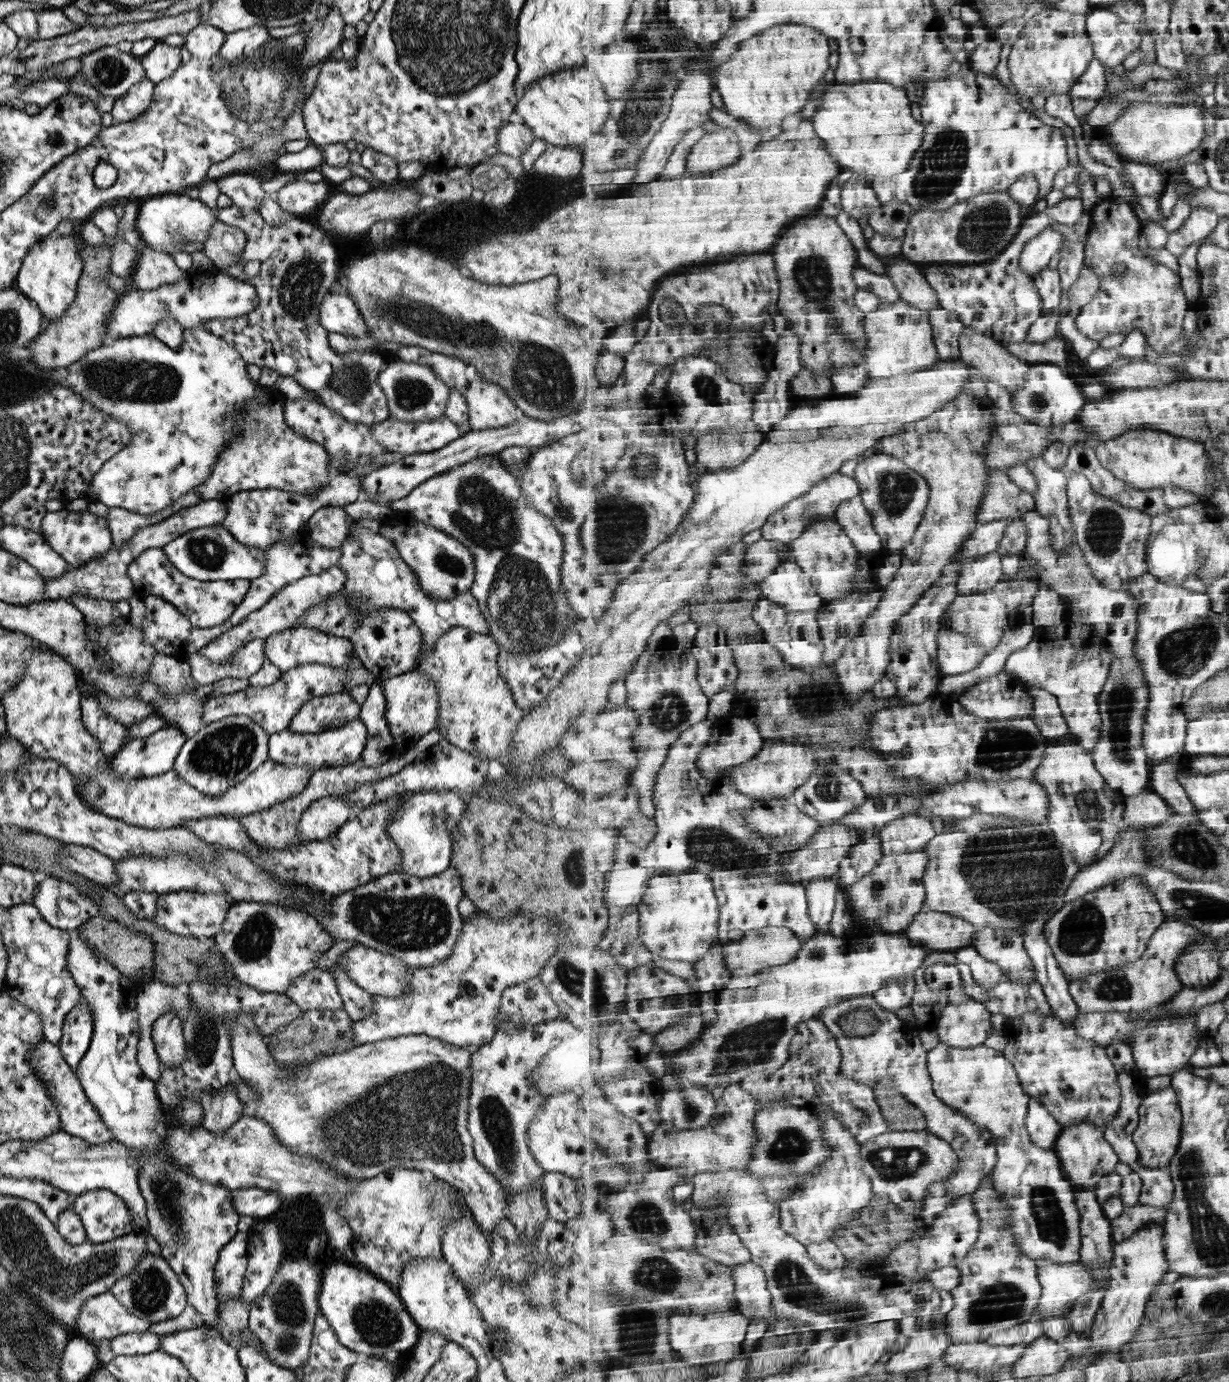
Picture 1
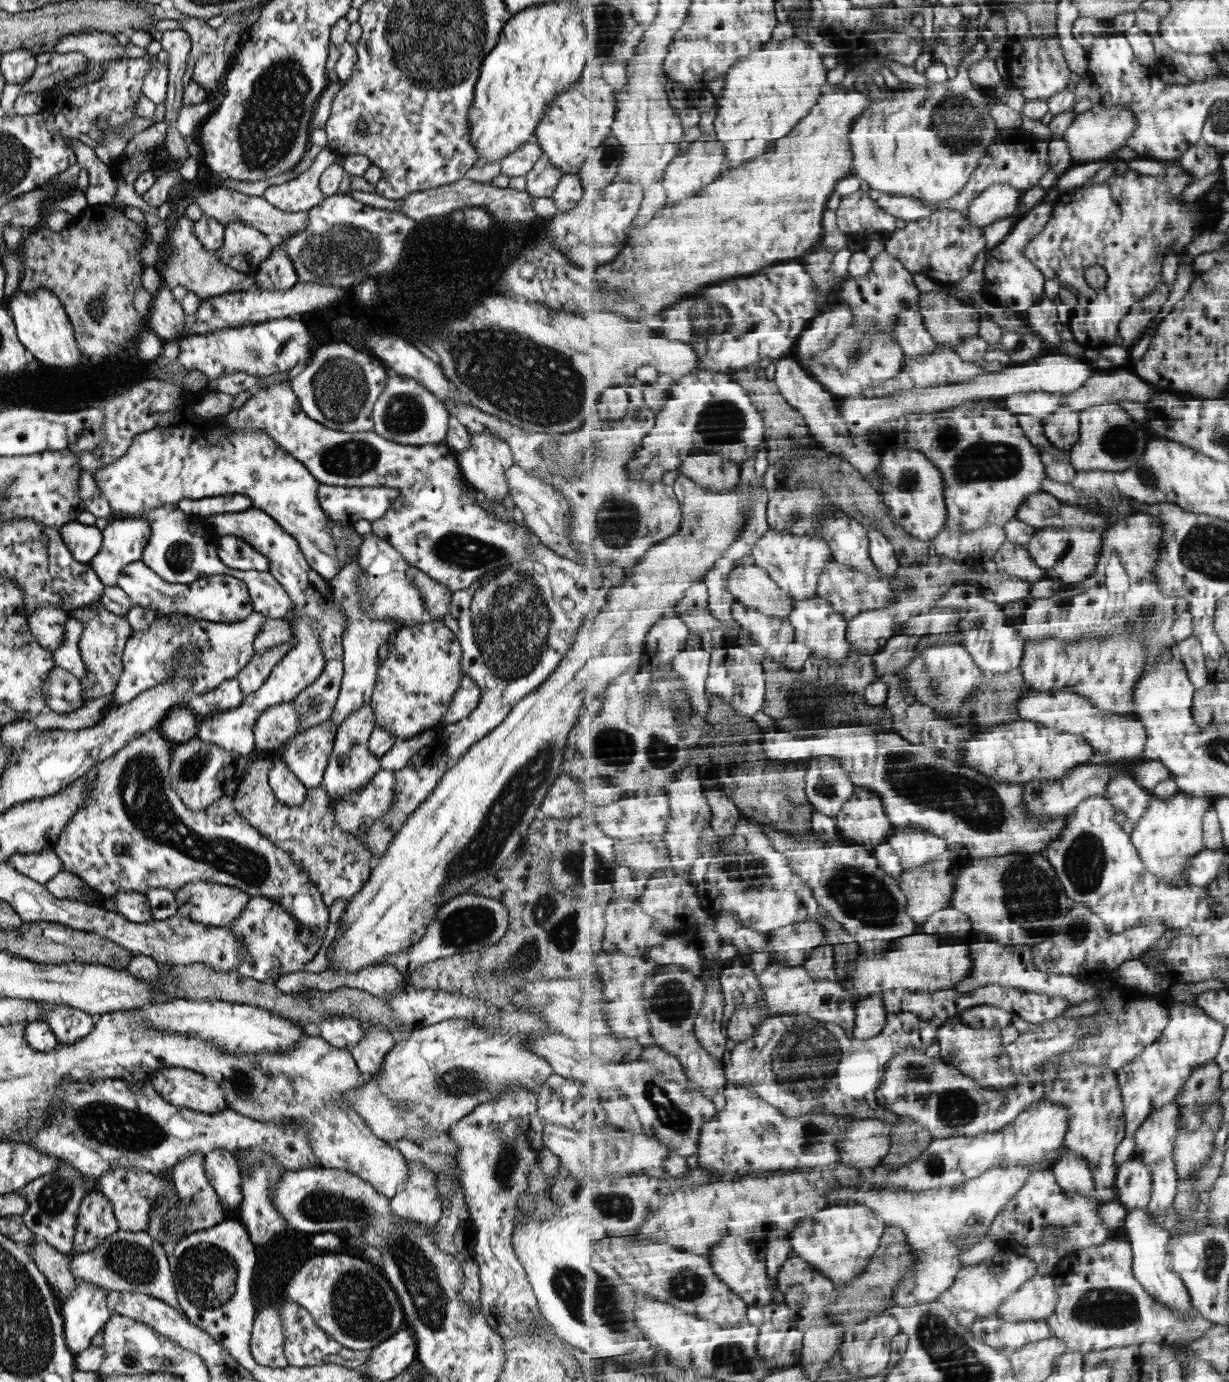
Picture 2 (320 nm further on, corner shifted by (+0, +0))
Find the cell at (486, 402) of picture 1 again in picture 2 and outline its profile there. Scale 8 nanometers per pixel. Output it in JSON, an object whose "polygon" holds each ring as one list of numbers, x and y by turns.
{"polygon":[[493,433,473,434,469,438,469,447,456,454,456,458,457,470,460,471,461,479,474,491,480,492,485,501,511,504,505,476,505,470,513,464,508,442,493,437]]}

